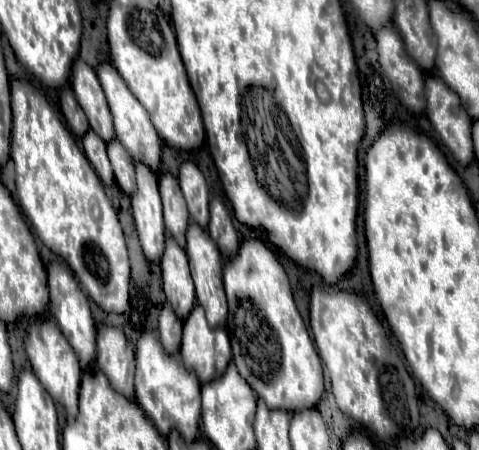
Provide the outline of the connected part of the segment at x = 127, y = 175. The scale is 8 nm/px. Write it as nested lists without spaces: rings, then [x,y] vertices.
[[[113,140],[107,144],[107,154],[109,154],[109,162],[111,162],[113,172],[115,172],[117,186],[127,196],[133,196],[133,192],[135,192],[135,162],[133,162],[133,158],[121,146],[119,140]]]

